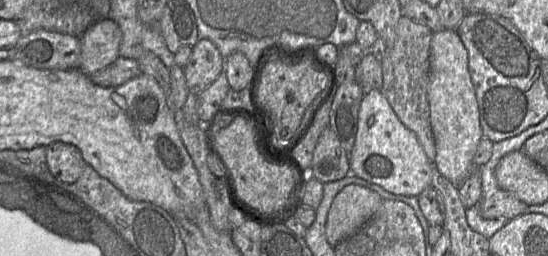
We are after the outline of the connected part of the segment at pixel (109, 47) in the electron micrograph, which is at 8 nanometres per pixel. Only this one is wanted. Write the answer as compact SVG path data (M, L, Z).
M106 18L89 26L80 36L81 57L78 69L91 75L111 66L119 57L122 32Z

